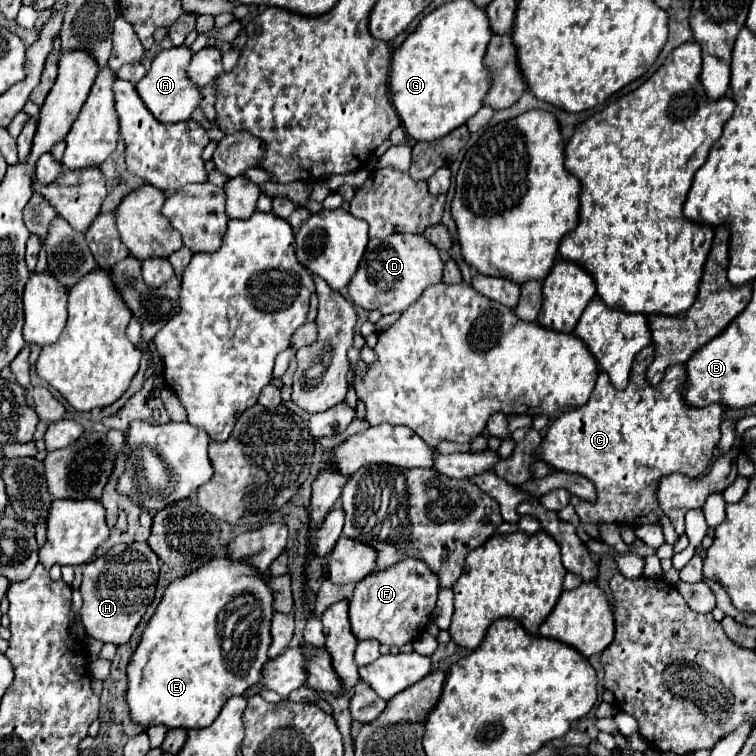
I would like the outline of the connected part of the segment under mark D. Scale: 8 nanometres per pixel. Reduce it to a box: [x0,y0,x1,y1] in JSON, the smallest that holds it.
[348,235,444,315]

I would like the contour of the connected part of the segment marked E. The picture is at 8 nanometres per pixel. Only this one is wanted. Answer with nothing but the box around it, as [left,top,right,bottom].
[126,557,274,729]

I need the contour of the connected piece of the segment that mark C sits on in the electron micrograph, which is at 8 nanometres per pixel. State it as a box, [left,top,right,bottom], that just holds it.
[536,365,722,545]

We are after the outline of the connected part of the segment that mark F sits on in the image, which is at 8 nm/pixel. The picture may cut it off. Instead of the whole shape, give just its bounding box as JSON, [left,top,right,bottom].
[348,559,438,647]

